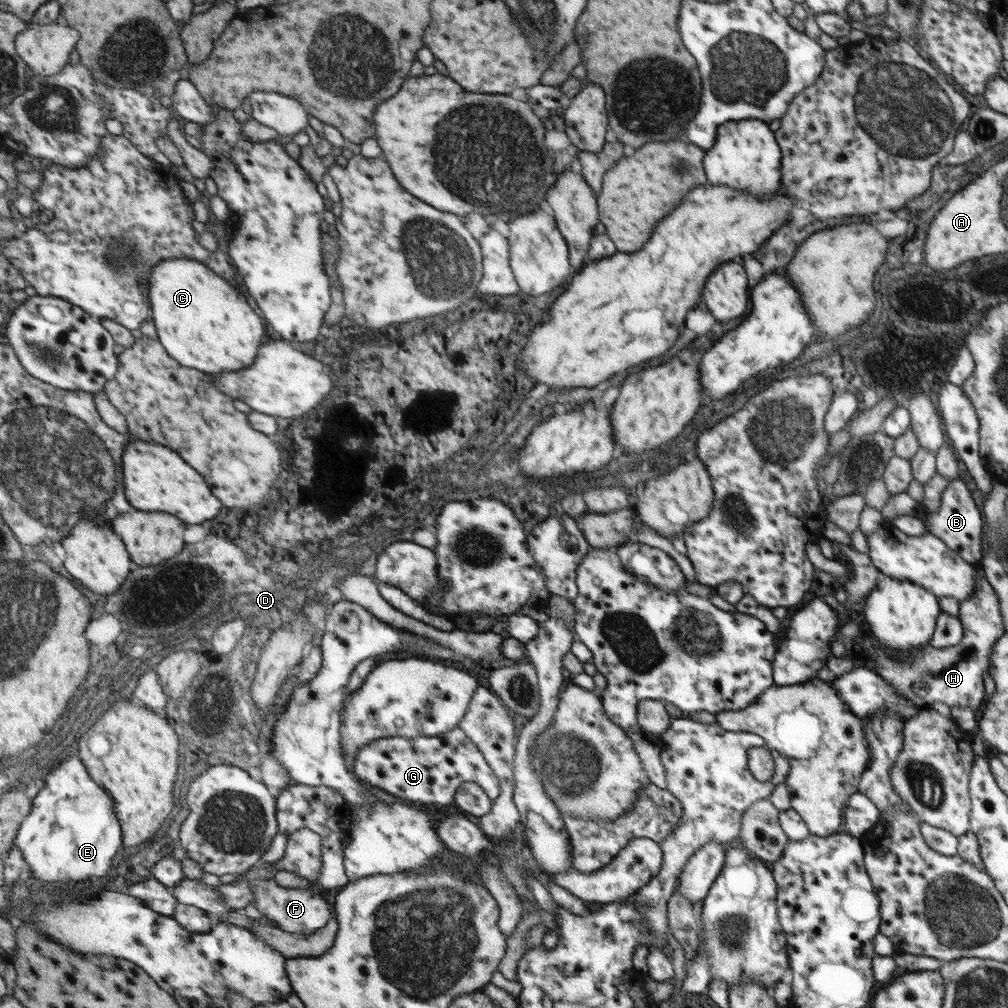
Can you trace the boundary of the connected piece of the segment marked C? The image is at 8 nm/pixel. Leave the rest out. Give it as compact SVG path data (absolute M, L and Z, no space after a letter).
M187 257L159 262L153 268L150 286L158 339L179 364L221 374L247 368L255 362L265 336L265 324L249 306L242 288L219 276L203 261Z

